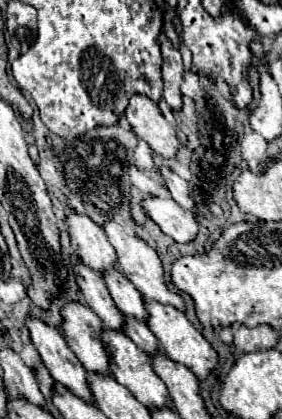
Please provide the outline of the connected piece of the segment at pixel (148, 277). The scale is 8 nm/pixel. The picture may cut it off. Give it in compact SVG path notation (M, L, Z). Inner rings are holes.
M109 222L105 224L105 232L107 232L107 238L111 242L111 246L117 250L117 256L119 256L119 272L125 274L133 286L147 298L147 300L155 300L155 302L161 302L161 304L167 304L167 306L173 306L181 312L185 312L185 300L181 298L181 294L173 292L167 288L165 284L165 272L163 272L163 266L161 266L161 260L157 256L157 252L147 244L143 242L139 236L135 234L129 234L123 226L115 224L115 222Z

